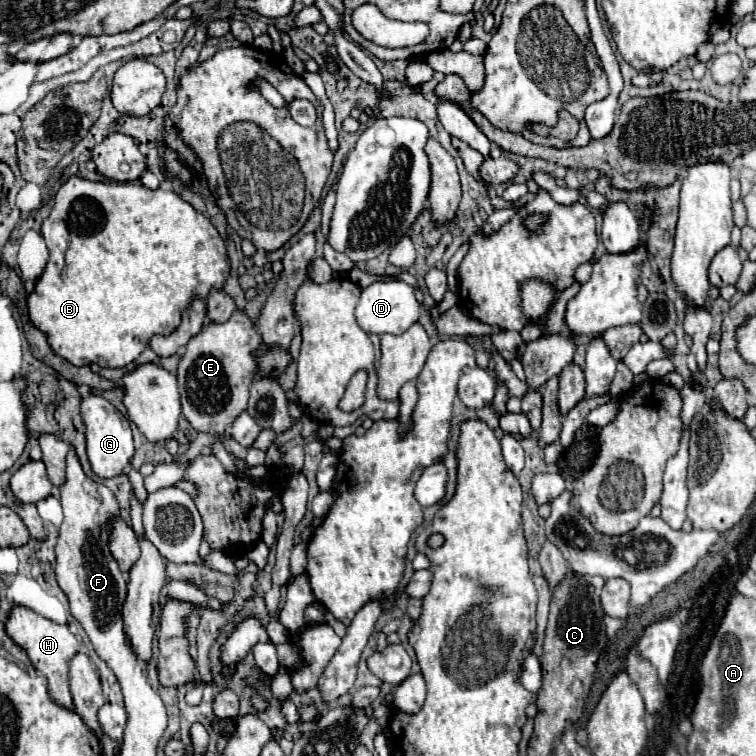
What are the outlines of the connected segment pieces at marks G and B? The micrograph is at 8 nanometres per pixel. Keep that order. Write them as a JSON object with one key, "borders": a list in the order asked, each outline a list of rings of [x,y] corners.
{"borders":[[[[88,394],[82,398],[82,418],[86,426],[86,444],[88,444],[88,460],[92,464],[92,470],[100,478],[114,478],[118,474],[124,474],[124,470],[130,466],[130,458],[134,454],[134,442],[128,418],[122,416],[106,398]]],[[[78,176],[68,178],[68,182],[58,190],[56,194],[56,204],[50,212],[50,216],[44,220],[42,224],[42,236],[48,244],[50,250],[50,260],[42,272],[42,276],[36,280],[34,292],[28,296],[28,314],[30,314],[30,322],[42,330],[48,338],[50,348],[54,350],[56,356],[68,360],[74,366],[86,366],[86,364],[98,364],[102,368],[122,368],[126,364],[130,364],[148,344],[150,336],[154,334],[170,334],[174,332],[174,328],[178,328],[180,324],[180,314],[182,308],[186,308],[186,304],[198,296],[198,298],[206,298],[208,290],[212,286],[222,288],[226,282],[226,276],[230,274],[230,262],[228,262],[228,254],[226,254],[226,244],[220,238],[218,230],[210,224],[210,220],[200,214],[198,210],[194,210],[188,202],[184,202],[176,192],[172,190],[150,190],[142,184],[132,184],[132,182],[92,182],[92,180],[84,180]]]]}

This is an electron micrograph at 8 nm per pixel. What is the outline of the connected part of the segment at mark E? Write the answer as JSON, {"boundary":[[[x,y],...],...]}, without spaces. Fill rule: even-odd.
{"boundary":[[[240,308],[234,310],[228,322],[208,322],[196,336],[190,338],[190,342],[186,344],[186,354],[178,362],[178,390],[180,390],[182,414],[198,432],[222,436],[224,430],[232,426],[232,422],[246,410],[250,384],[254,382],[254,374],[258,366],[254,354],[256,350],[260,350],[260,344],[262,338],[256,332],[254,322]]]}

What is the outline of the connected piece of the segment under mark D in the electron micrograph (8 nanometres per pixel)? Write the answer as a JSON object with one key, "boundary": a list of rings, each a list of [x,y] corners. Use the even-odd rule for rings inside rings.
{"boundary":[[[402,280],[392,282],[374,282],[368,288],[362,288],[360,302],[356,306],[356,322],[366,334],[402,334],[408,330],[420,314],[420,304],[414,296],[414,290],[410,284]]]}

